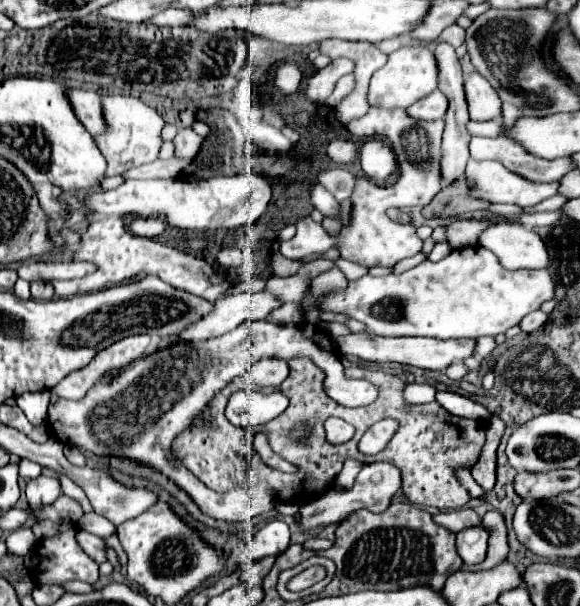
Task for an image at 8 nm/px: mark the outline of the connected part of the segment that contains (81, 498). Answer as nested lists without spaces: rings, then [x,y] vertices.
[[[55,471],[55,474],[61,481],[62,492],[67,496],[78,500],[78,502],[80,502],[82,506],[84,513],[93,512],[93,508],[88,498],[86,497],[84,491],[79,486],[74,484],[74,482],[72,482],[72,480],[70,480],[68,477],[64,476],[63,474],[60,474],[60,472]]]

